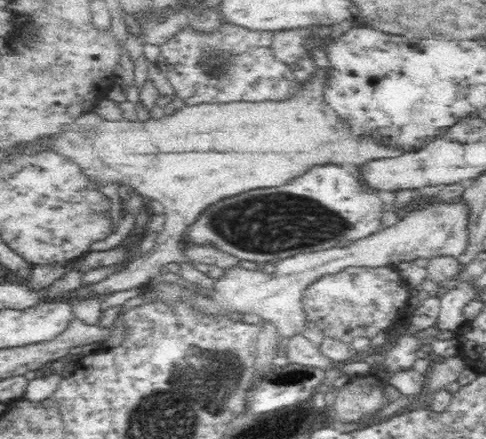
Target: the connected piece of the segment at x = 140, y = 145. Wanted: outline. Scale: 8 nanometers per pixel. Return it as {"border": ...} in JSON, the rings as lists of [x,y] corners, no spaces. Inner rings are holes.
{"border":[[[329,61],[328,66],[324,67],[324,65],[316,65],[316,73],[312,73],[312,77],[310,79],[306,79],[306,81],[298,82],[298,90],[295,93],[294,97],[290,97],[288,101],[260,101],[260,102],[231,102],[230,104],[200,104],[197,107],[194,105],[184,105],[182,111],[177,111],[176,113],[172,113],[172,115],[165,115],[164,119],[152,119],[152,121],[122,121],[122,120],[107,120],[101,118],[96,112],[95,113],[87,113],[84,114],[82,117],[79,117],[74,125],[71,125],[67,130],[66,133],[62,133],[62,135],[58,135],[56,139],[52,139],[50,141],[50,145],[44,145],[44,147],[40,147],[40,151],[48,151],[50,147],[52,147],[52,151],[58,151],[58,153],[62,153],[62,155],[66,155],[66,157],[72,157],[72,161],[82,169],[82,173],[90,179],[90,183],[96,183],[96,185],[106,185],[106,183],[114,183],[114,185],[126,185],[126,187],[132,187],[132,191],[134,193],[138,193],[138,195],[142,195],[142,197],[146,197],[146,199],[154,199],[154,201],[160,201],[160,203],[164,203],[164,206],[167,209],[167,218],[165,220],[165,224],[163,225],[163,231],[160,233],[155,247],[150,250],[149,252],[143,253],[137,258],[131,258],[129,261],[126,262],[124,268],[120,271],[115,272],[114,274],[110,274],[108,277],[104,278],[103,280],[88,284],[87,286],[81,286],[78,289],[68,293],[66,295],[66,299],[75,301],[82,298],[90,298],[92,296],[102,296],[105,297],[112,293],[118,293],[118,291],[130,291],[137,290],[141,286],[148,284],[152,279],[159,279],[160,267],[162,265],[166,265],[166,263],[175,262],[184,262],[193,267],[197,270],[202,271],[210,278],[219,279],[225,273],[225,269],[222,267],[216,267],[216,265],[206,265],[206,263],[194,263],[194,261],[190,261],[188,257],[184,258],[184,254],[182,254],[182,246],[184,245],[184,237],[187,234],[188,229],[191,225],[199,218],[199,215],[202,212],[205,212],[211,205],[217,204],[218,201],[222,201],[222,199],[226,199],[226,197],[234,197],[234,195],[240,195],[240,193],[246,193],[246,191],[252,191],[252,189],[264,189],[264,187],[280,187],[280,185],[286,185],[290,183],[290,179],[294,179],[294,177],[300,177],[300,175],[304,175],[306,171],[310,171],[312,167],[316,166],[325,166],[325,165],[338,165],[344,167],[350,167],[350,170],[355,170],[356,167],[361,167],[364,161],[368,161],[368,159],[382,159],[382,157],[398,157],[398,155],[402,155],[402,153],[408,153],[410,149],[390,149],[388,145],[384,145],[380,139],[372,139],[372,137],[364,137],[364,143],[362,145],[354,145],[354,141],[358,141],[358,139],[354,139],[354,135],[350,135],[350,133],[342,133],[340,131],[340,125],[336,125],[336,115],[334,115],[334,111],[330,109],[330,105],[324,101],[324,89],[329,85]],[[202,107],[204,109],[208,109],[208,113],[204,115],[204,119],[200,117],[200,119],[196,119],[196,111],[202,111]]]}

